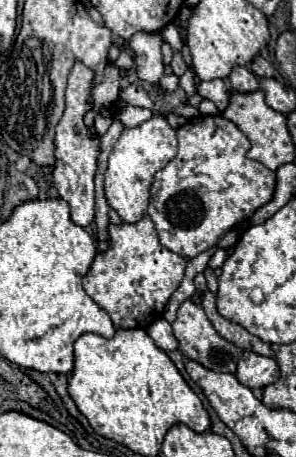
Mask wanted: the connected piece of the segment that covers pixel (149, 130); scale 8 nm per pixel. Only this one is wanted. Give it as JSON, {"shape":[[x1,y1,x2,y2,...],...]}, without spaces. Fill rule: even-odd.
{"shape":[[152,116,150,120,146,120,144,124,136,128,122,130,108,160,104,186,106,186,108,204,120,214,124,222,138,222,138,218,146,214,152,178,158,170,162,170,176,156,176,150,178,150,176,130,168,126,166,118]]}

